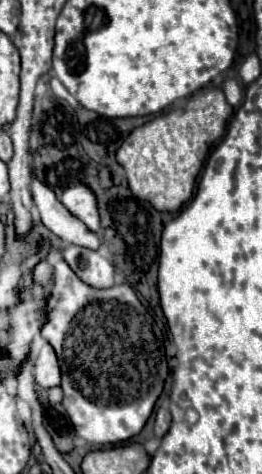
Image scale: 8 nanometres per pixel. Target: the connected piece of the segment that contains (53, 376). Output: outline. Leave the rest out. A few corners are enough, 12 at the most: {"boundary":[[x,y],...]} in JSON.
{"boundary":[[47,342],[37,352],[35,382],[61,384],[55,350]]}

